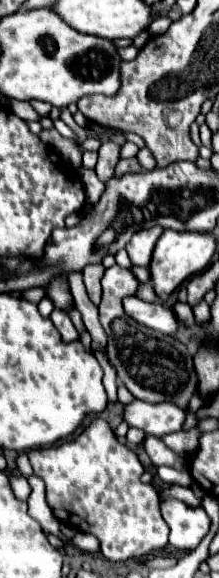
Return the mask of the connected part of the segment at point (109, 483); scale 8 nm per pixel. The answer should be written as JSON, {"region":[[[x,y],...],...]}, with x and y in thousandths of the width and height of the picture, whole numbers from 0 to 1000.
{"region":[[[429,725],[347,760],[311,760],[283,770],[128,780],[128,794],[146,801],[155,822],[174,822],[210,836],[210,867],[256,898],[311,905],[356,919],[438,926],[457,936],[457,957],[484,967],[575,971],[740,950],[767,939],[767,915],[721,881],[721,849],[694,839],[639,836],[639,822],[658,818],[648,801],[630,798],[612,780],[594,780],[530,760],[521,746],[475,725]]]}

